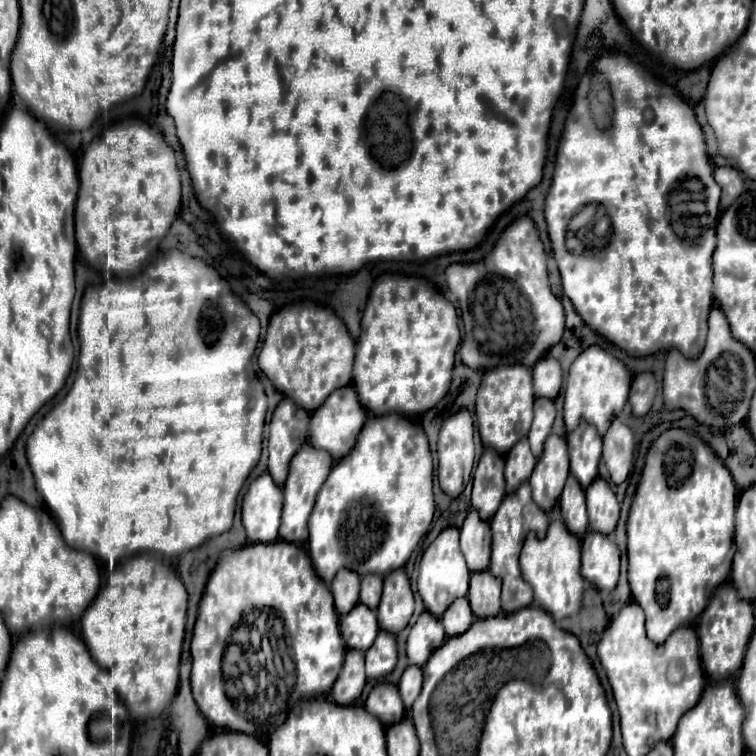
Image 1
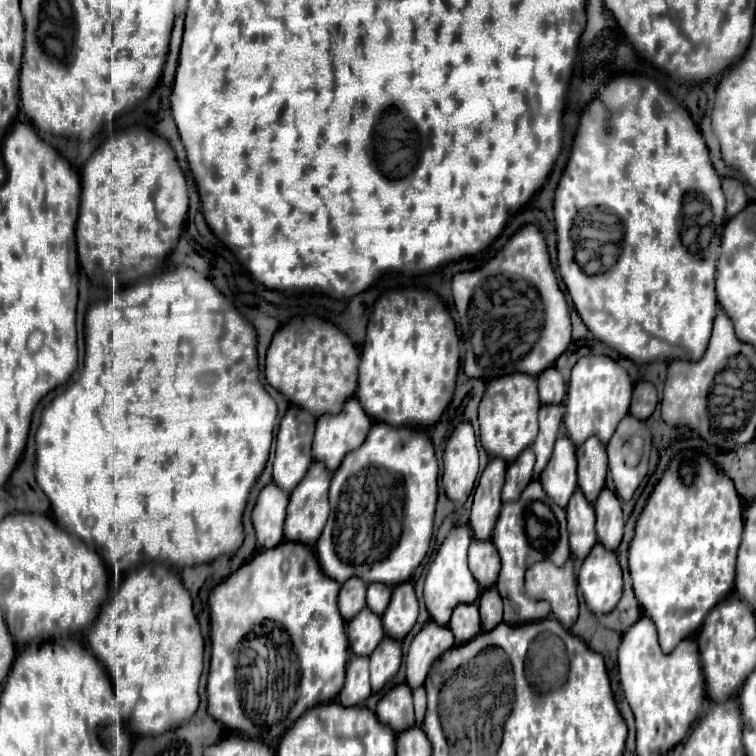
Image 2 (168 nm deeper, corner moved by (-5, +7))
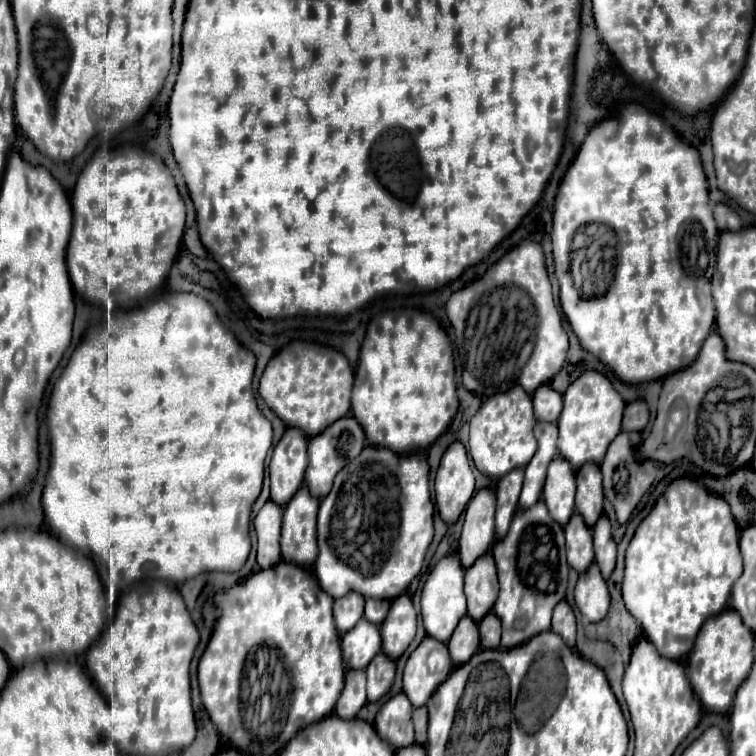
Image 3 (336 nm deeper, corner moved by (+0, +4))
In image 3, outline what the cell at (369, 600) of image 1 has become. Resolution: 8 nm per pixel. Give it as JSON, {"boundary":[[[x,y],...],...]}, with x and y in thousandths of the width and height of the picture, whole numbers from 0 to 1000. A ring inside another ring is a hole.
{"boundary":[[[484,792],[481,816],[484,816],[489,824],[505,827],[505,821],[508,821],[511,813],[513,813],[513,806],[516,806],[516,795],[511,795],[511,792]]]}

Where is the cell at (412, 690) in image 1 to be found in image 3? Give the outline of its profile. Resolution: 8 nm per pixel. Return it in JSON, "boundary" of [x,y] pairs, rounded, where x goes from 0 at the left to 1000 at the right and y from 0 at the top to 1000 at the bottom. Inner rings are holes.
{"boundary":[[[553,935],[548,938],[548,962],[550,962],[550,983],[553,985],[563,985],[563,962],[566,962],[566,938],[563,935]]]}

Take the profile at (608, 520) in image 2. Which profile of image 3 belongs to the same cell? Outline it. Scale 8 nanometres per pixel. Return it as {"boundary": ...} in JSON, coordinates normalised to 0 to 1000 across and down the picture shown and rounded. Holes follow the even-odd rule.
{"boundary":[[[796,681],[783,700],[786,708],[786,729],[788,729],[788,747],[796,755],[796,763],[804,766],[815,750],[815,718],[807,705],[807,689]]]}

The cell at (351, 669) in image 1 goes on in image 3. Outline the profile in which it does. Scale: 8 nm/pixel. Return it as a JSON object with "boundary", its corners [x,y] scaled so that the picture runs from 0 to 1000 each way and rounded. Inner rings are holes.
{"boundary":[[[460,888],[455,914],[444,930],[442,943],[452,951],[468,951],[484,933],[484,893],[481,888]]]}

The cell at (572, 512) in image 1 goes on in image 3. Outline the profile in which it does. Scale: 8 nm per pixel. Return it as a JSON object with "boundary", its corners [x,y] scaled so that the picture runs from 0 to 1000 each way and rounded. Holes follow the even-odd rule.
{"boundary":[[[757,681],[749,694],[749,731],[751,747],[762,758],[772,758],[786,745],[786,726],[783,726],[783,702],[775,697],[767,681]]]}

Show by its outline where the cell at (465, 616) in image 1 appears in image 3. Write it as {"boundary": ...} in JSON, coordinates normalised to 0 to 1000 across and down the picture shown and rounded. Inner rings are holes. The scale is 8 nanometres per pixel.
{"boundary":[[[622,816],[608,819],[608,824],[593,851],[593,858],[595,858],[595,869],[598,869],[601,882],[614,880],[616,874],[622,874],[622,869],[627,864],[632,864],[632,858],[635,858],[632,827]]]}

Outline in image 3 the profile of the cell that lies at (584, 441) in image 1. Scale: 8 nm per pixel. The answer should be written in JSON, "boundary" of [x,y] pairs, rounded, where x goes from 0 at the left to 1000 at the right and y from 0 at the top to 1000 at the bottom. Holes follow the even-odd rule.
{"boundary":[[[775,612],[762,623],[762,679],[772,687],[778,697],[786,697],[796,681],[796,628],[794,618],[786,612]]]}

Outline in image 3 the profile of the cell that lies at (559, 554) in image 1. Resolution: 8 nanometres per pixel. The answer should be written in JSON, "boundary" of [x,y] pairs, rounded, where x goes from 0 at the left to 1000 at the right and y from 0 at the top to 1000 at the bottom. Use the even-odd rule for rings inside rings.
{"boundary":[[[741,795],[730,813],[730,835],[735,835],[751,856],[762,853],[762,816],[749,795]]]}

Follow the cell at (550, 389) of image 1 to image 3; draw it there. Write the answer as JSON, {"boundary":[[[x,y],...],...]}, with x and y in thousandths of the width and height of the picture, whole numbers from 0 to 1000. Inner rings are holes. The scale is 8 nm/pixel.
{"boundary":[[[714,512],[706,522],[706,552],[709,557],[735,557],[743,544],[743,522],[730,512]]]}

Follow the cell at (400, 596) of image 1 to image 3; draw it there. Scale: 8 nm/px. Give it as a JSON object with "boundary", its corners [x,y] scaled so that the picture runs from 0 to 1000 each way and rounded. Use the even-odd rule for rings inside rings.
{"boundary":[[[537,784],[519,795],[513,819],[503,827],[503,837],[508,845],[505,864],[526,874],[550,843],[550,808]]]}

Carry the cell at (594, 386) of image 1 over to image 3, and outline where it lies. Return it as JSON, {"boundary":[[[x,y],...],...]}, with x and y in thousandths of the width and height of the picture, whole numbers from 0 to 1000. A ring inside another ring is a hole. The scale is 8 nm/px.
{"boundary":[[[791,491],[770,493],[746,520],[746,544],[738,554],[738,599],[749,607],[759,623],[772,612],[794,612],[804,597],[804,589],[820,573],[825,546],[825,530],[810,507]]]}

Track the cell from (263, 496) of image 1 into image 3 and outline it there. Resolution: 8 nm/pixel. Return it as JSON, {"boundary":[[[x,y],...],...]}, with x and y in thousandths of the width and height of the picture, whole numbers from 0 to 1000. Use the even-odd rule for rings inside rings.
{"boundary":[[[354,663],[336,687],[336,697],[339,697],[339,708],[341,708],[341,747],[344,747],[344,753],[362,750],[373,742],[370,692],[373,692],[373,673],[360,663]]]}

